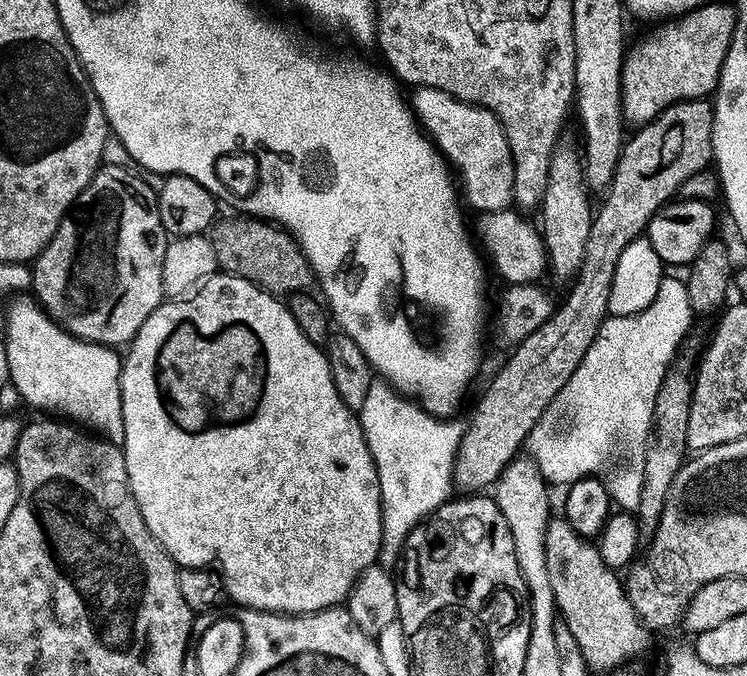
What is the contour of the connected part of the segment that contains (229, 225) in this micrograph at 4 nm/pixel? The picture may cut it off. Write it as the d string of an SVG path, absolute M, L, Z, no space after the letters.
M239 215L233 220L217 219L211 229L210 239L219 271L229 276L246 278L254 286L272 293L277 298L311 289L308 287L311 284L313 287L314 284L312 266L296 239L275 223L263 218Z

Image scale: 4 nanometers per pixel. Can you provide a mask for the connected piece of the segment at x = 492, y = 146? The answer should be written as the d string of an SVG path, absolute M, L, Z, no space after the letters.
M423 86L417 87L416 92L416 104L414 100L414 111L424 129L429 133L431 139L434 141L437 148L444 154L444 159L448 161L449 165L454 169L455 175L458 177L459 187L462 189L462 196L468 199L468 204L472 208L480 208L485 213L498 212L507 209L509 205L513 203L512 191L514 190L514 166L516 165L512 161L512 155L510 154L510 146L506 142L506 134L504 133L504 127L498 122L498 118L494 118L494 114L490 114L490 110L480 108L476 104L466 104L462 100L455 100L450 94L446 94L442 90L434 90L433 88L425 88Z

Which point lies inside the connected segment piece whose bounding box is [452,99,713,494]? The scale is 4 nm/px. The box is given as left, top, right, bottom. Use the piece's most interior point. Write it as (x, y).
(653, 163)

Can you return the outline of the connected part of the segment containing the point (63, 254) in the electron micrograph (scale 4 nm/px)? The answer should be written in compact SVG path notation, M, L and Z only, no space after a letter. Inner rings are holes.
M104 164L94 174L86 190L82 190L75 205L76 225L71 228L71 223L60 224L54 238L31 265L31 291L35 299L56 323L63 324L76 339L109 346L131 345L142 322L146 322L150 313L165 299L162 262L166 258L170 237L164 231L162 218L158 214L156 194L139 171ZM68 296L80 304L89 304L96 312L68 312Z

